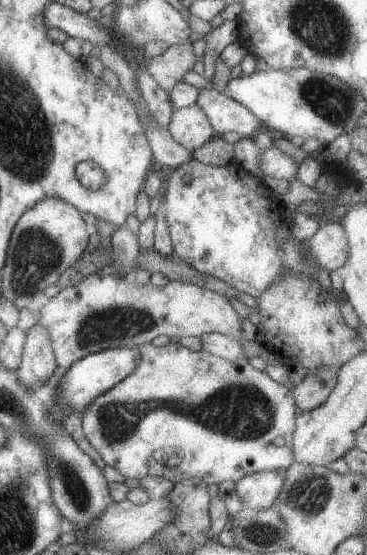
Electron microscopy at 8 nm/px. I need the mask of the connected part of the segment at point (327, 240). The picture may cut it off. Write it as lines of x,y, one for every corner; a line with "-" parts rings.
340,220
320,224
309,242
310,252
322,268
341,271
348,262
348,240

